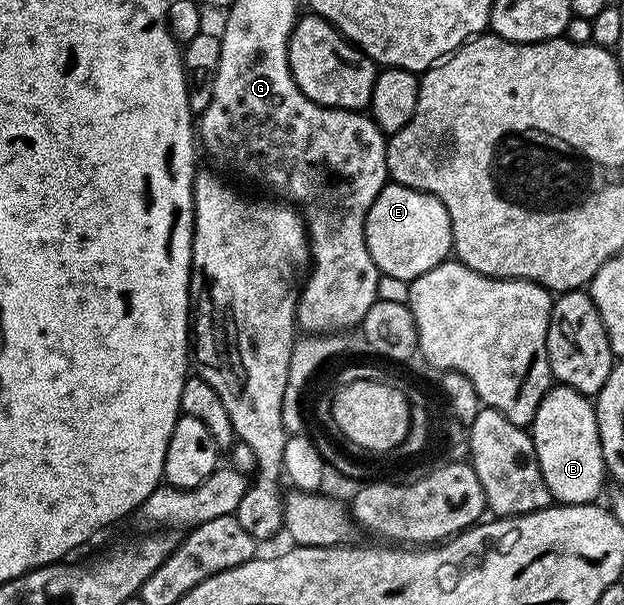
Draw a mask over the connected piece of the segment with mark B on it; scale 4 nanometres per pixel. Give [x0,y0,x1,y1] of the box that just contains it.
[530,386,606,504]

